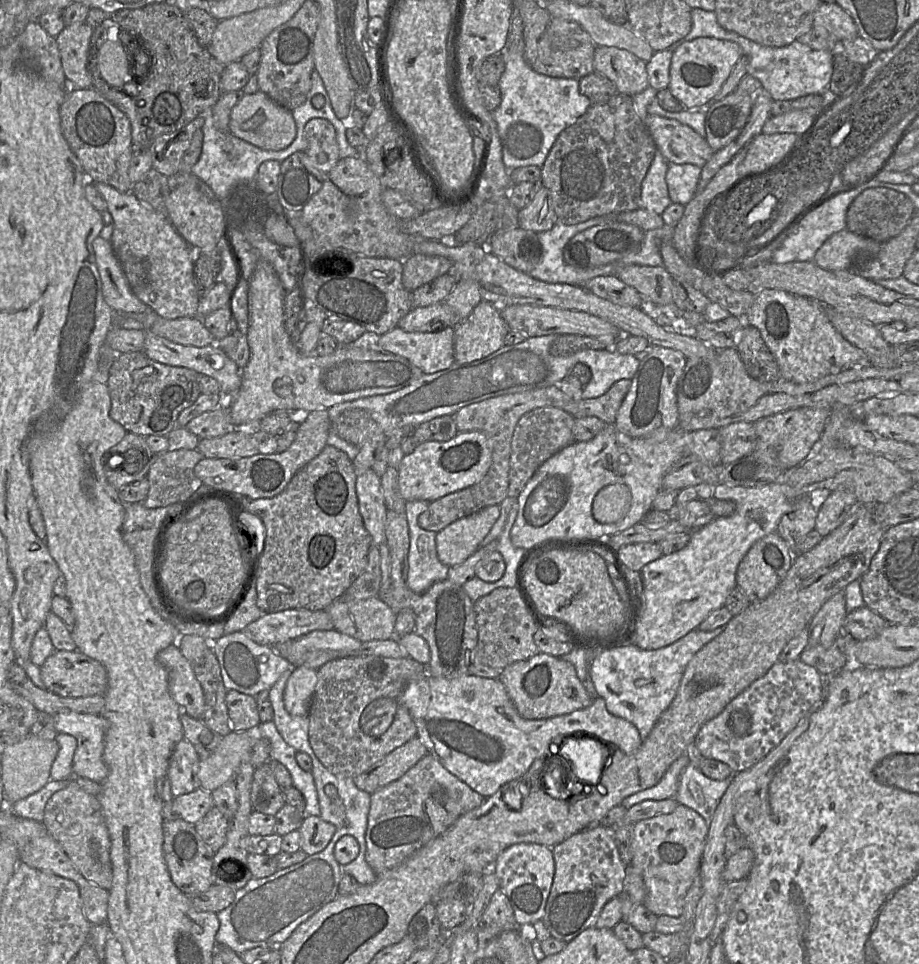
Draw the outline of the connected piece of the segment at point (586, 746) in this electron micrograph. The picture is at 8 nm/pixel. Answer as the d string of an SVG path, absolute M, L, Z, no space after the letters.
M567 738L561 747L563 758L582 782L585 772L604 767L608 758L604 758L603 750L606 750L603 744L588 739Z

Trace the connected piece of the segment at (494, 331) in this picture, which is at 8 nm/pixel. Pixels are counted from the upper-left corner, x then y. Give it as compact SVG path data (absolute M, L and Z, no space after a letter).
M481 301L472 313L454 328L454 360L470 363L501 349L509 327L492 303Z

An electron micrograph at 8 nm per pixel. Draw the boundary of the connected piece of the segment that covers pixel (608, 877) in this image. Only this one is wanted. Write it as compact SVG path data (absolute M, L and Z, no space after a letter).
M593 825L573 834L551 849L554 857L555 873L541 922L552 938L567 943L582 931L594 927L605 904L624 893L627 865L621 859L613 826Z

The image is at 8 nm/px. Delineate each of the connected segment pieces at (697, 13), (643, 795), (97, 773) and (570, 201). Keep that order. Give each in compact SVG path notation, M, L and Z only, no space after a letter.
M700 8L691 10L692 26L690 32L679 41L673 43L668 49L674 52L685 41L698 37L713 37L721 40L734 40L738 33L724 29L717 20L715 11L706 11Z
M685 755L676 760L667 770L660 782L655 786L634 793L625 798L621 805L626 809L645 800L674 799L678 792L680 775L687 765L689 758Z
M59 712L53 714L53 725L57 734L69 734L77 740L73 774L102 783L109 773L103 760L106 720L101 715Z
M616 93L607 102L592 104L557 137L541 167L542 185L549 190L557 222L573 225L589 219L640 208L641 185L655 156L656 146L635 111L632 97Z

